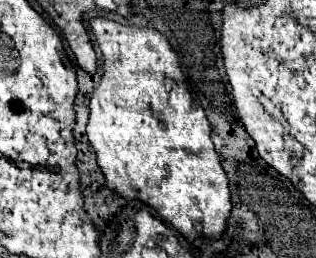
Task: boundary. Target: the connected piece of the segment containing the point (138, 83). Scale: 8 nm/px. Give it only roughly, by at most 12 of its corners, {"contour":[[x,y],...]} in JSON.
{"contour":[[93,19],[87,137],[107,189],[189,241],[233,209],[155,29]]}

